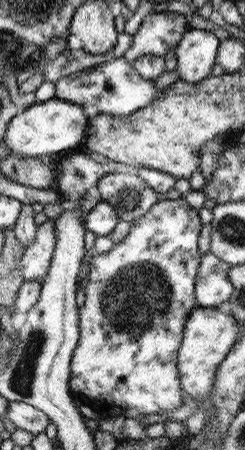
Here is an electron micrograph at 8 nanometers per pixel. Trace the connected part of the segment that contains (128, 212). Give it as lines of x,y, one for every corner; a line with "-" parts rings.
110,173
97,186
102,201
110,203
119,220
126,222
143,218
157,203
157,193
133,174

